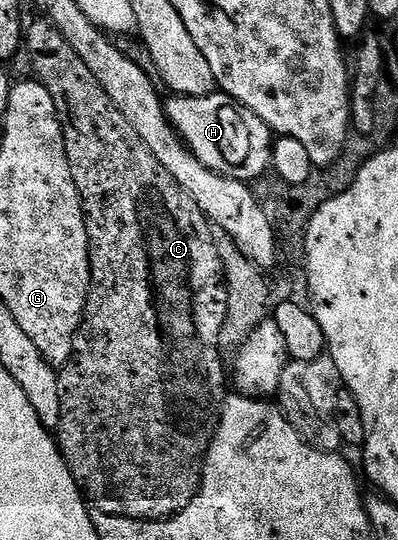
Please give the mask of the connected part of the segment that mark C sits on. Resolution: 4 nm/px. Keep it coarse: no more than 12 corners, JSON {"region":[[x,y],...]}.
{"region":[[44,17],[91,285],[57,446],[103,515],[197,496],[223,251]]}

